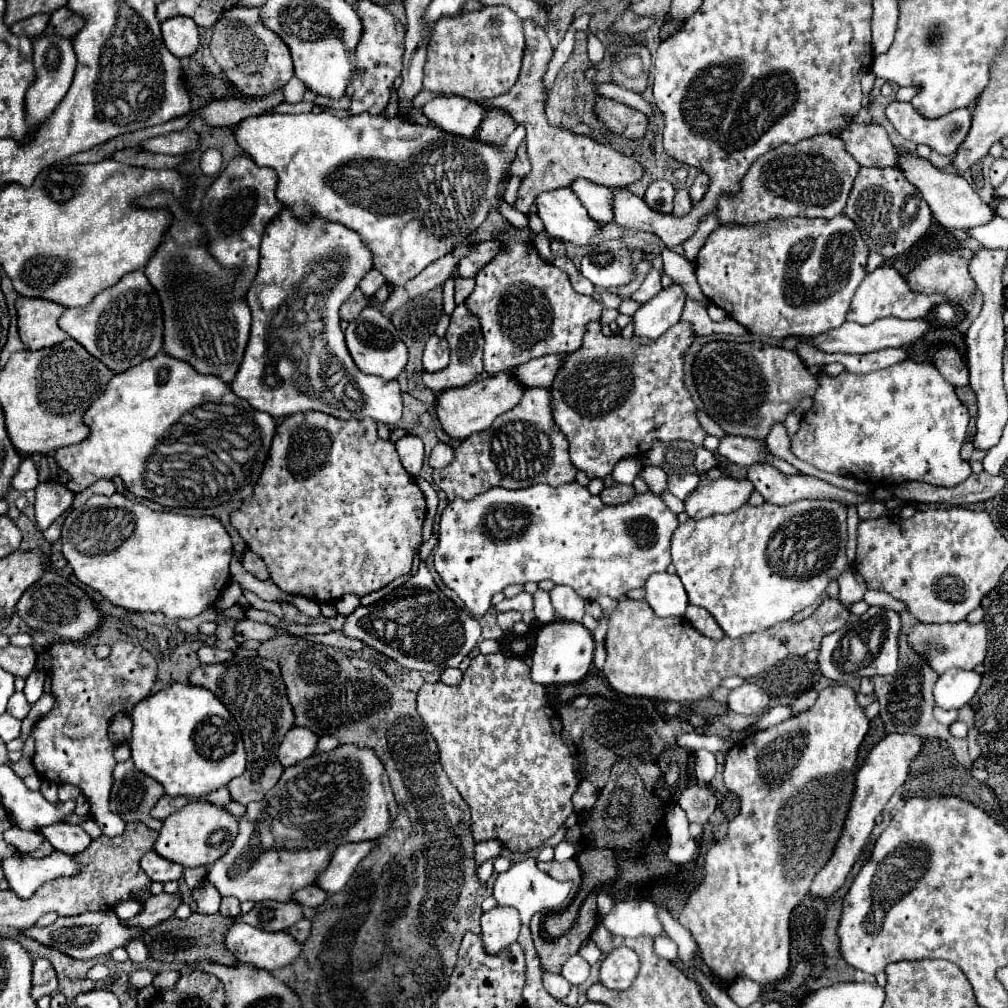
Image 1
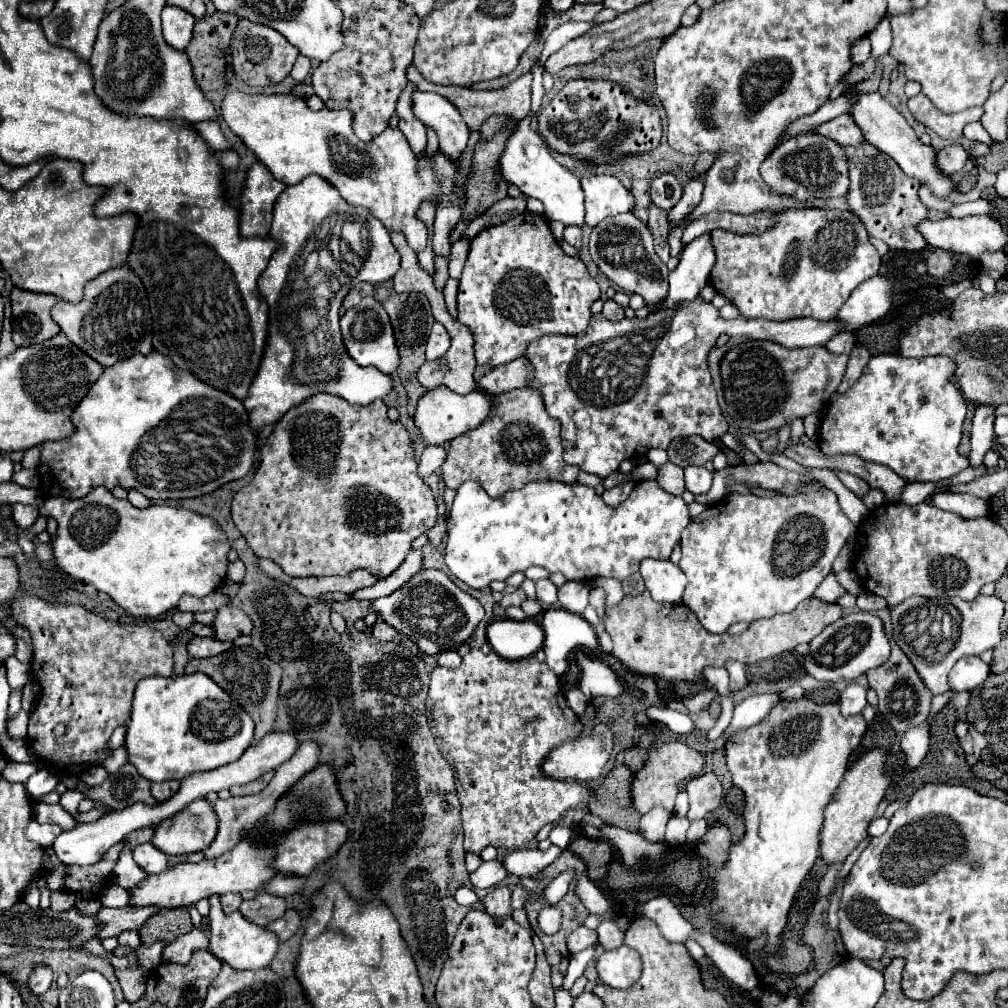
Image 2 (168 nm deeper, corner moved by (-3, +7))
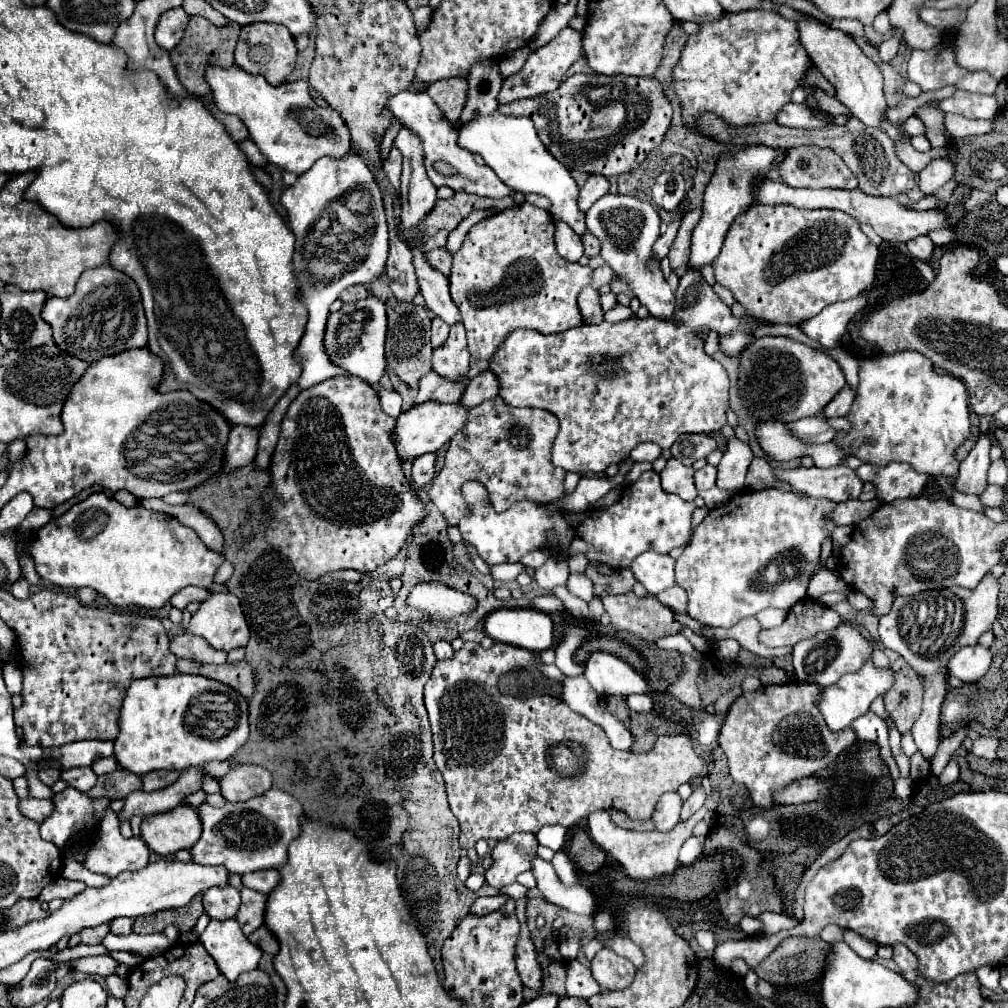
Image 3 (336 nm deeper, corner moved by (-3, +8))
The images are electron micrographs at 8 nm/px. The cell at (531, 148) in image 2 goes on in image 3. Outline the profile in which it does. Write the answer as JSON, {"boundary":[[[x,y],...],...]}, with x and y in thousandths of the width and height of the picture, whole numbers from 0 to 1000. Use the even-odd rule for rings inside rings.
{"boundary":[[[488,112],[484,116],[470,118],[456,124],[454,144],[466,152],[474,152],[484,166],[510,189],[516,191],[536,191],[548,199],[546,211],[550,217],[562,219],[573,233],[583,229],[581,213],[573,207],[573,184],[567,178],[565,170],[548,156],[548,152],[538,144],[526,116],[506,116],[500,112]]]}

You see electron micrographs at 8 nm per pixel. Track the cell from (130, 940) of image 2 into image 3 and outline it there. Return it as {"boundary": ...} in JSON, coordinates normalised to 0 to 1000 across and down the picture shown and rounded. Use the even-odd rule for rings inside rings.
{"boundary":[[[127,910],[111,912],[109,914],[109,924],[113,928],[127,928],[127,926],[131,926],[131,912],[127,912]]]}

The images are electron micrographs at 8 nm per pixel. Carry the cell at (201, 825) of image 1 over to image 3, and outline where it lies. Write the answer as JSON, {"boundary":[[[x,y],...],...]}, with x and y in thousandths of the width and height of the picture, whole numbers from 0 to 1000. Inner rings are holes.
{"boundary":[[[177,799],[167,807],[143,811],[139,830],[151,846],[171,848],[179,842],[188,842],[200,826],[200,816],[192,801]]]}

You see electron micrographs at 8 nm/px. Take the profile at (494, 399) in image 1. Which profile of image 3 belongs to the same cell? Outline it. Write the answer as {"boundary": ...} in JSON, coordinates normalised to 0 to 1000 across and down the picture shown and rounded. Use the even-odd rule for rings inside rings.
{"boundary":[[[425,398],[425,400],[413,402],[405,408],[399,408],[397,414],[393,416],[393,426],[389,428],[397,457],[401,459],[401,457],[409,457],[421,449],[433,449],[442,438],[446,438],[454,428],[460,426],[462,418],[464,418],[464,408],[456,400],[438,402],[438,400]]]}

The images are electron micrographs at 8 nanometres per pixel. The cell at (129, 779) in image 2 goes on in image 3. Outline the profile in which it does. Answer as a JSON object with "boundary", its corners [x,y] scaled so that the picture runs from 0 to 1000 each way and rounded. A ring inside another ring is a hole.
{"boundary":[[[115,763],[107,769],[99,769],[95,779],[87,785],[89,791],[107,791],[107,793],[123,793],[127,787],[141,783],[141,775],[137,769],[125,765],[125,763]]]}

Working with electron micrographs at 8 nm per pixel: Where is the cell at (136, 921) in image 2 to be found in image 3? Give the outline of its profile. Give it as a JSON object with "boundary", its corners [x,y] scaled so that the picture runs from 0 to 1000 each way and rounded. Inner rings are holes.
{"boundary":[[[107,916],[97,918],[97,920],[83,922],[81,926],[69,930],[67,939],[75,939],[75,938],[79,938],[79,936],[83,936],[83,938],[97,938],[97,936],[101,936],[101,932],[107,928],[107,924],[109,924],[109,918],[107,918]]]}

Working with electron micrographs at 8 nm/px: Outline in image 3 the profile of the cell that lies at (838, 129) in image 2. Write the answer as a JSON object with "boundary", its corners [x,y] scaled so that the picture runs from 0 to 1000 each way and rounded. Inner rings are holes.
{"boundary":[[[788,102],[778,104],[778,108],[770,114],[770,122],[778,126],[794,126],[794,128],[808,128],[808,126],[821,124],[815,116],[808,114],[802,106],[798,108],[798,104],[788,104]]]}

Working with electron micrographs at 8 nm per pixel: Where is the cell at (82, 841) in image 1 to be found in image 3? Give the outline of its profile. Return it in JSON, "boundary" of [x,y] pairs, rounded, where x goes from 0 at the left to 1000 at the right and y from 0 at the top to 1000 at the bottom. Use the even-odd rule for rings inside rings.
{"boundary":[[[26,791],[20,795],[20,807],[24,807],[28,813],[34,813],[36,816],[42,816],[52,807],[52,795]]]}

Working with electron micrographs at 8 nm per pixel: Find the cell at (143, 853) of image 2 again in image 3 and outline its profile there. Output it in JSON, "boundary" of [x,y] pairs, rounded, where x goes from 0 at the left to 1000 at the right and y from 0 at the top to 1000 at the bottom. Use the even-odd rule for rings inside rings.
{"boundary":[[[109,805],[99,816],[95,838],[85,848],[85,860],[93,866],[115,870],[121,864],[139,864],[147,858],[149,842],[139,830],[123,832],[115,818],[115,807]]]}

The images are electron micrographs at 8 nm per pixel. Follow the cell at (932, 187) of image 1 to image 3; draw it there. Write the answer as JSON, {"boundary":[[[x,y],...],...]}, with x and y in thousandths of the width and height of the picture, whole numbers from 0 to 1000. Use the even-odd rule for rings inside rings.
{"boundary":[[[798,17],[790,25],[794,31],[796,47],[800,49],[802,57],[808,61],[808,64],[815,70],[815,74],[829,86],[831,100],[837,102],[845,110],[845,116],[851,116],[855,122],[879,130],[889,140],[893,136],[891,126],[887,126],[875,118],[877,110],[879,110],[879,98],[875,92],[875,72],[873,72],[871,64],[865,63],[855,53],[855,49],[847,43],[847,39],[833,29],[821,27],[815,21],[806,19],[806,17]]]}

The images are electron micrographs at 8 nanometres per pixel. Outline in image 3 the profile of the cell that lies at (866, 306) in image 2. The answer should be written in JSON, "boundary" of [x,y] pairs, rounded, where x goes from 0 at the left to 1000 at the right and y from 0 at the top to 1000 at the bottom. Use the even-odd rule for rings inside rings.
{"boundary":[[[851,293],[841,299],[833,299],[829,303],[821,303],[821,307],[815,307],[813,313],[794,320],[792,324],[808,338],[815,340],[817,344],[829,344],[835,330],[839,328],[841,318],[847,314],[847,311],[855,309],[859,303],[859,295]]]}

